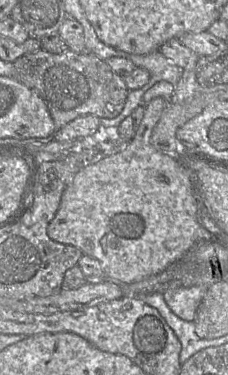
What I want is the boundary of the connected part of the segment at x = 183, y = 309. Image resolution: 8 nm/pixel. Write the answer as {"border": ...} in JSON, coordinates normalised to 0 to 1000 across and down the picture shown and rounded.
{"border":[[[886,757],[737,771],[715,781],[715,795],[789,851],[846,859],[912,765]]]}

